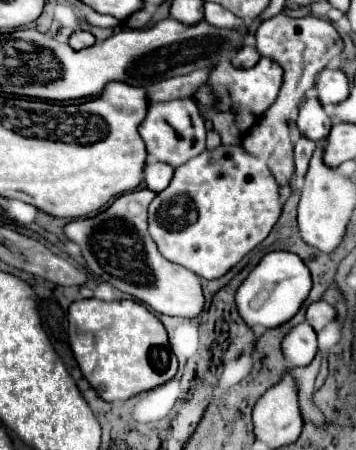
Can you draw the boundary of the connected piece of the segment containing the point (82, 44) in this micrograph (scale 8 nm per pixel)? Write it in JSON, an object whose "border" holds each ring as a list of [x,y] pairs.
{"border":[[[76,30],[76,32],[70,36],[68,44],[70,44],[74,50],[80,50],[80,48],[88,48],[88,46],[96,44],[96,38],[94,38],[90,32],[84,32],[84,30]]]}

